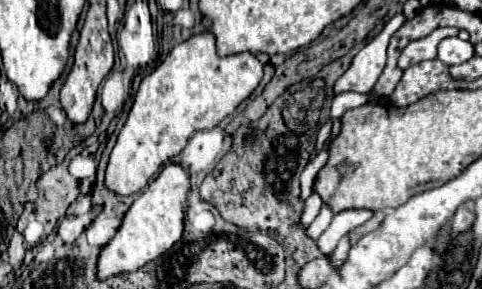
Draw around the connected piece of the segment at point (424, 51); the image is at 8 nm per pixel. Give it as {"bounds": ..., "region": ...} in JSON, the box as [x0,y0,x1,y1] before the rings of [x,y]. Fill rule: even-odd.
{"bounds":[398,28,458,70],"region":[[[436,28],[432,34],[424,36],[424,38],[418,38],[418,40],[412,40],[402,50],[402,54],[398,58],[398,66],[402,70],[406,70],[412,64],[436,58],[436,46],[438,46],[438,42],[442,38],[448,38],[448,36],[458,36],[458,28]]]}

